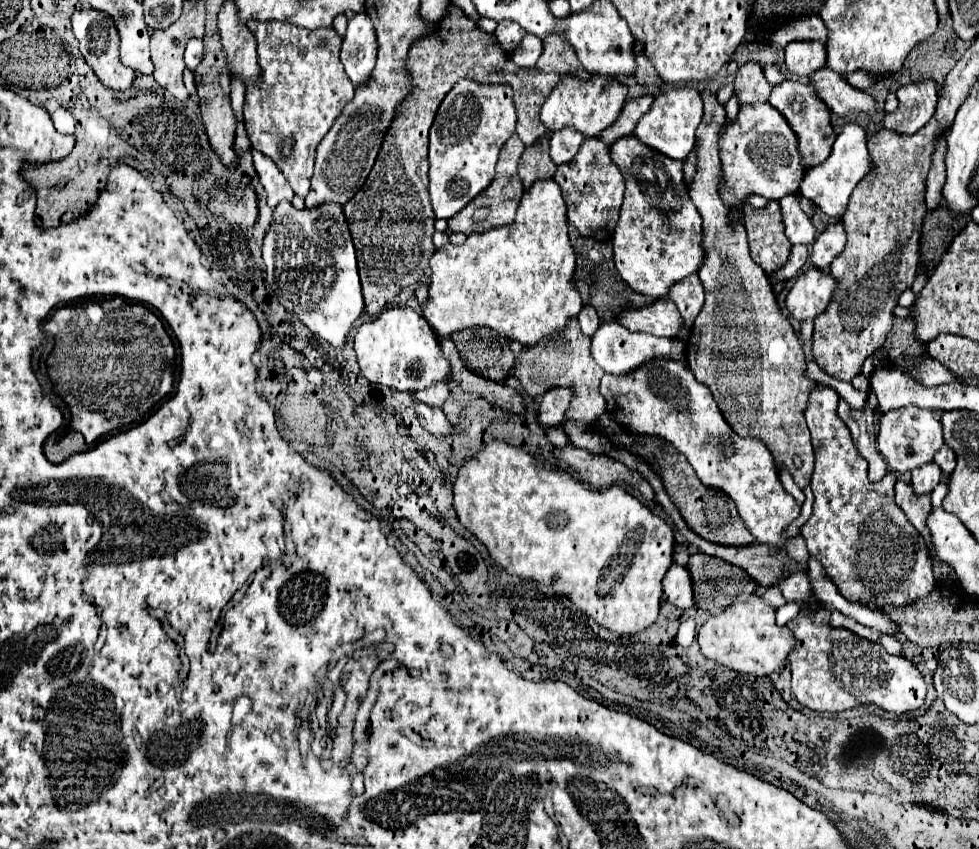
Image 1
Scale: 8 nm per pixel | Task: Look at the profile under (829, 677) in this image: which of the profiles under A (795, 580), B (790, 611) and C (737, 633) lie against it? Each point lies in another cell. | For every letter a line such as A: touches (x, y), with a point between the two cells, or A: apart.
A: touches (810, 607)
B: touches (794, 617)
C: touches (794, 638)

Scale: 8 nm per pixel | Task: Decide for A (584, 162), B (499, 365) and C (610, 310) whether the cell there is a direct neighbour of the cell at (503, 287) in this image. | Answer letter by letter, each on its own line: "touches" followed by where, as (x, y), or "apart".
A: touches (562, 198)
B: touches (485, 327)
C: touches (575, 265)

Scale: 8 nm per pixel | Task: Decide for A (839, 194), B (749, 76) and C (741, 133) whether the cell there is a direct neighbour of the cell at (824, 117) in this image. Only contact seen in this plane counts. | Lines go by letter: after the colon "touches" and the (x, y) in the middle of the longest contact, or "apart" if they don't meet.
A: touches (828, 155)
B: touches (769, 94)
C: touches (792, 130)

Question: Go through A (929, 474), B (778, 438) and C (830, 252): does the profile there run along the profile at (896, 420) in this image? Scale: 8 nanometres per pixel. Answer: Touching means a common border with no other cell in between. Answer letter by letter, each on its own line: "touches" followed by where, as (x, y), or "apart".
A: touches (921, 464)
B: apart
C: apart

